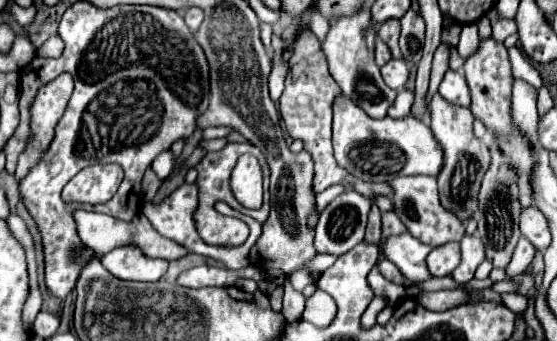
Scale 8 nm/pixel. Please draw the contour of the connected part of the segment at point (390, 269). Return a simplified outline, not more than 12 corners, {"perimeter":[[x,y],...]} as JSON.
{"perimeter":[[392,261],[380,263],[388,281],[404,285],[404,275]]}

